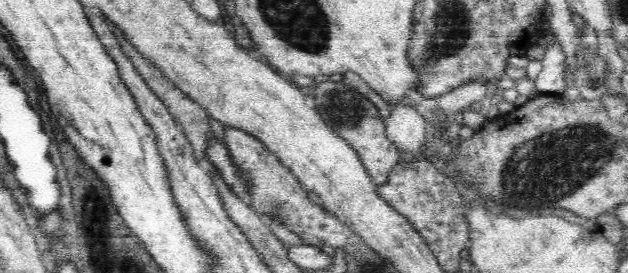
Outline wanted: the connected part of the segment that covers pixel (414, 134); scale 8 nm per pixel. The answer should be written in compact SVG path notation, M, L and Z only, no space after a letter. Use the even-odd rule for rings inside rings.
M393 105L385 126L386 136L399 150L421 157L422 147L426 146L425 118L417 112L415 106Z

